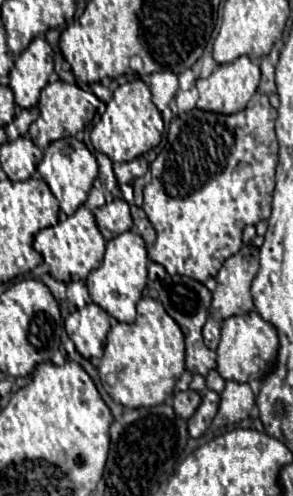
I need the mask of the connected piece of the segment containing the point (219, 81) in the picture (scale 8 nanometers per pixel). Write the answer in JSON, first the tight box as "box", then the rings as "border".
{"box":[198,56,260,114],"border":[[[240,56],[230,64],[220,64],[208,78],[198,78],[198,108],[222,114],[238,112],[248,106],[250,98],[256,94],[258,82],[260,66],[248,56]]]}

